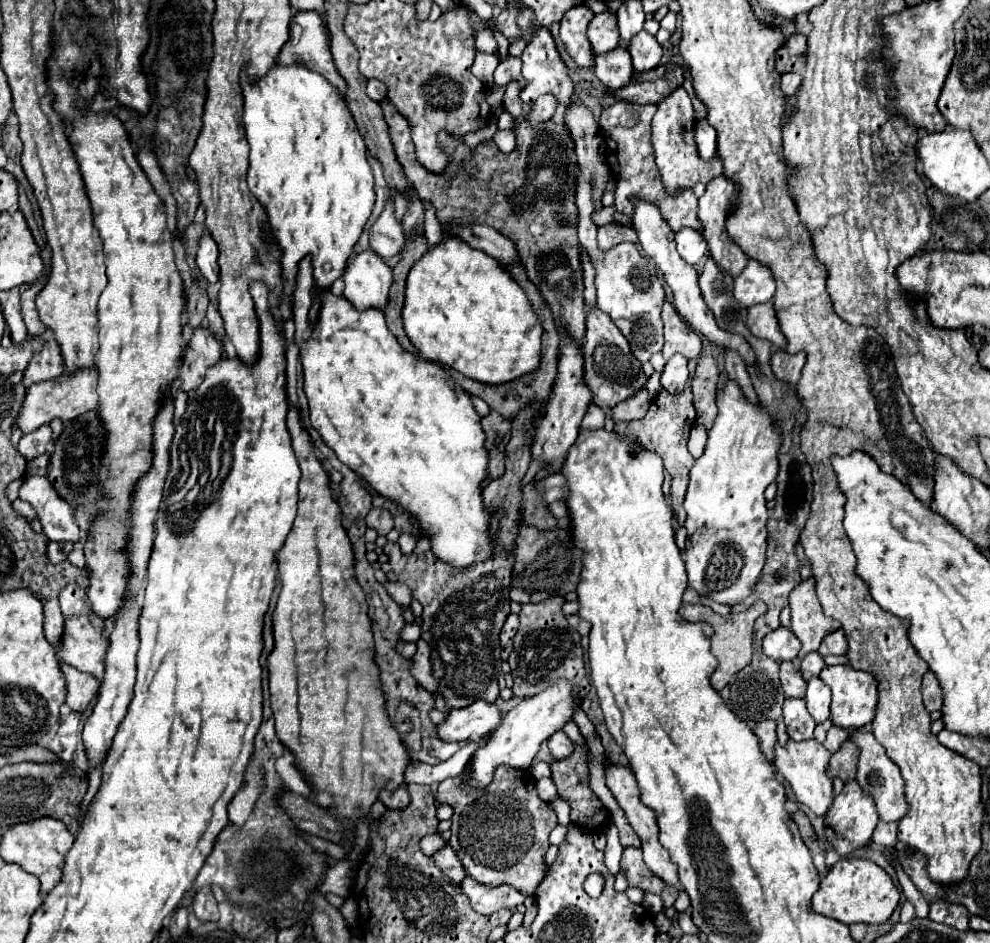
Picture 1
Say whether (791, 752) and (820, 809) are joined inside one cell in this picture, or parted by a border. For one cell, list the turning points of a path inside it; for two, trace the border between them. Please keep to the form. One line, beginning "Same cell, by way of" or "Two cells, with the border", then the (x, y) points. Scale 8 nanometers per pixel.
Same cell, by way of (816, 794)

